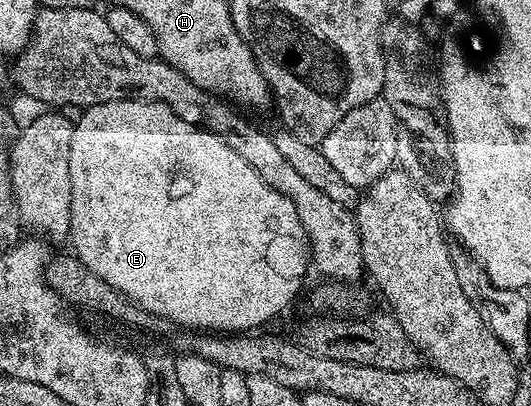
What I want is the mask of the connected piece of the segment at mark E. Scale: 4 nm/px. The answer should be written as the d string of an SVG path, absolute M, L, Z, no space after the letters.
M122 99L109 101L101 105L93 105L82 112L83 115L73 123L73 141L69 141L69 177L71 178L71 234L70 250L76 259L86 267L93 269L101 281L113 285L125 297L129 297L141 309L149 309L149 313L157 313L171 320L172 324L183 329L194 329L199 333L251 333L263 329L274 315L279 315L299 295L303 282L307 279L309 269L309 244L307 234L295 212L293 201L285 197L277 189L273 189L217 133L207 131L204 127L189 125L189 121L181 121L173 109L164 103L151 103L148 99Z

